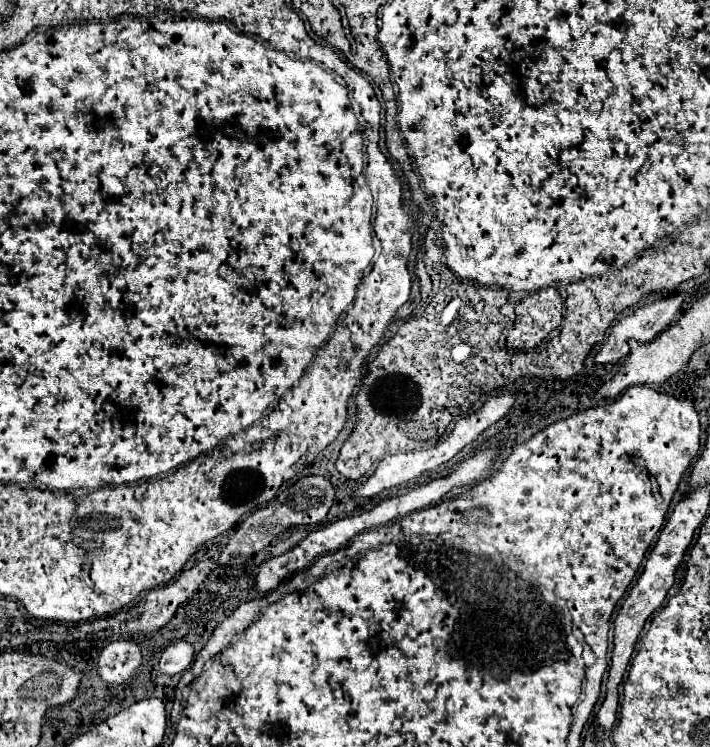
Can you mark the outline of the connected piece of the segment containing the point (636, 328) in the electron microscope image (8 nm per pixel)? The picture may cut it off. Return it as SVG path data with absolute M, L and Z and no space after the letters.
M675 294L663 300L655 300L647 306L637 308L631 316L621 318L613 328L611 336L607 336L605 344L599 348L595 362L607 364L615 362L629 354L629 340L635 342L651 342L657 334L661 334L675 318L681 308L685 294Z

